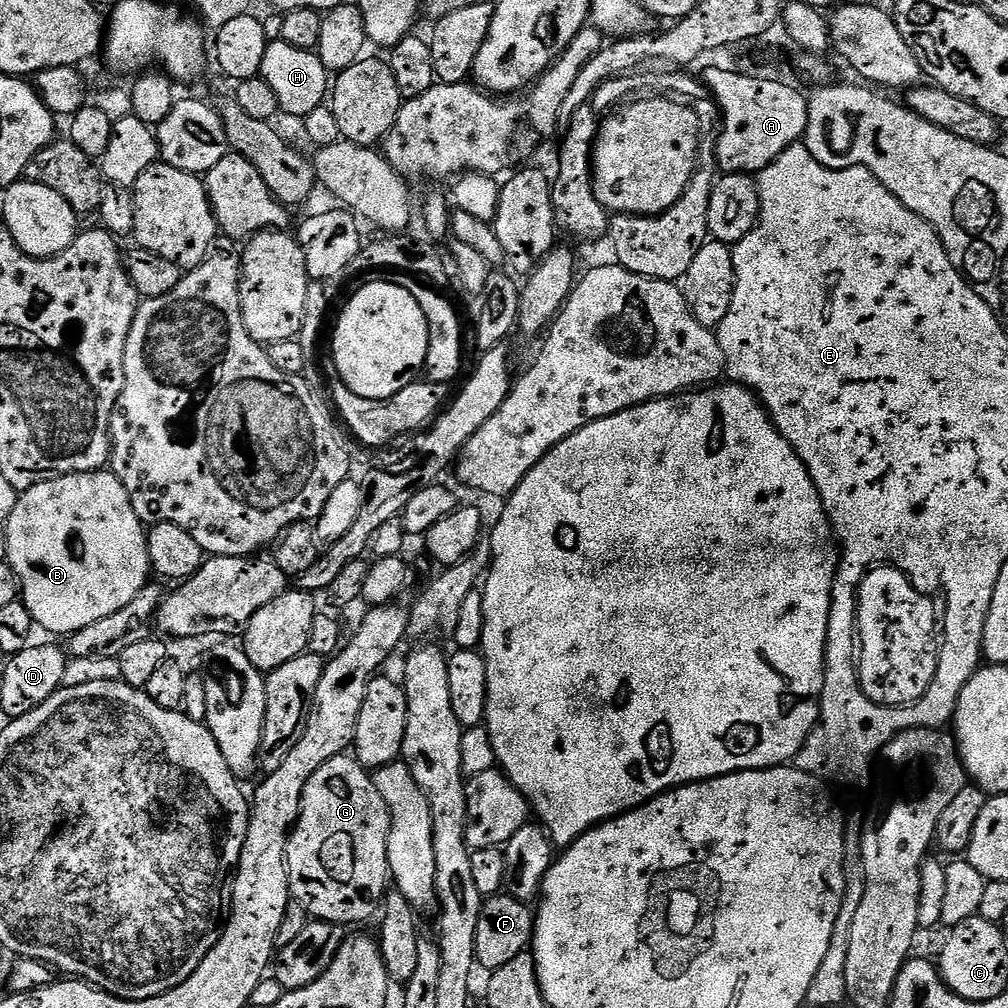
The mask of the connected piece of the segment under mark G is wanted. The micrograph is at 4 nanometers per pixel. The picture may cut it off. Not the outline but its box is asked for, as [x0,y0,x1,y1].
[286,755,390,926]

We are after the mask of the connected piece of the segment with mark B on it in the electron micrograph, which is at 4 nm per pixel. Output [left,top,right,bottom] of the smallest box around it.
[6,470,150,638]

